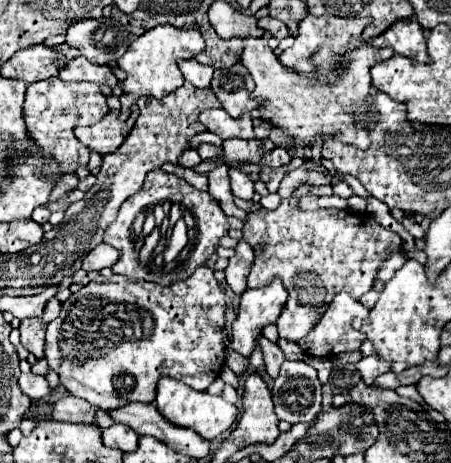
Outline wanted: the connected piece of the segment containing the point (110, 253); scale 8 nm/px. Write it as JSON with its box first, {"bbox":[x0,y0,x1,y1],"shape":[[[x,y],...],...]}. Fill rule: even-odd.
{"bbox":[82,244,118,272],"shape":[[[98,244],[94,250],[88,252],[88,256],[82,262],[82,270],[90,272],[90,270],[102,270],[106,266],[114,266],[118,260],[118,252],[116,248],[108,246],[108,244]]]}

